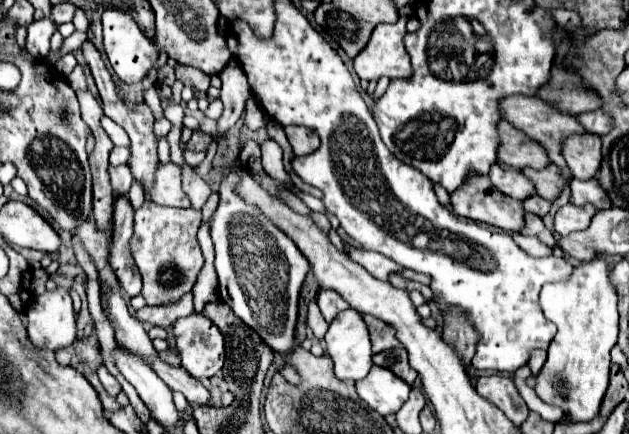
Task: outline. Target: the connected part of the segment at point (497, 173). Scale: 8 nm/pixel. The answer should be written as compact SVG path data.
M492 164L490 180L502 194L514 200L526 200L534 194L534 184L520 170L502 170L498 164Z

